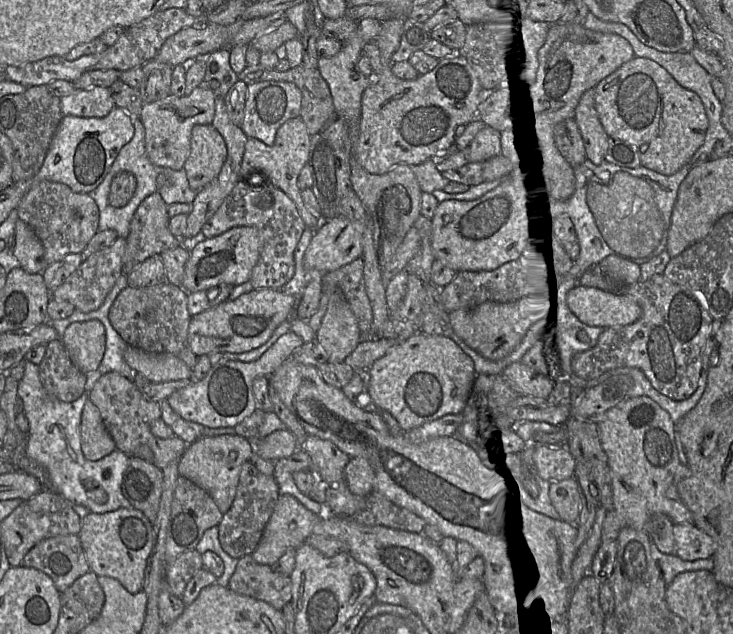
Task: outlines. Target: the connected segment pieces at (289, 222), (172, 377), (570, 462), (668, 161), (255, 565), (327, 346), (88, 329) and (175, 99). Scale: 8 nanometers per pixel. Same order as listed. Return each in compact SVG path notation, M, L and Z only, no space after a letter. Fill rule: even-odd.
M255 176L247 181L240 178L201 232L207 238L221 235L233 227L254 226L261 233L261 253L250 278L254 289L280 290L295 273L294 252L306 228L295 203L267 178ZM264 179L264 180L263 180Z
M128 345L123 356L132 369L152 383L189 379L192 375L192 369L171 353L148 353Z
M535 445L532 460L538 475L548 482L574 478L576 461L567 447Z
M634 57L601 80L595 90L595 108L610 139L621 140L635 148L641 165L663 175L673 175L687 164L705 141L709 119L700 97L683 88L658 63Z
M251 555L238 560L227 587L238 594L267 602L281 611L292 601L291 576L274 571L270 565L256 562Z
M332 292L315 340L325 349L327 362L344 362L362 339L357 318L343 293Z
M99 320L70 324L60 340L81 372L87 374L99 367L106 348L105 327Z
M207 84L181 97L169 94L151 103L144 103L139 119L145 128L145 147L150 161L161 167L180 170L190 152L191 133L195 125L211 124L215 115L216 96Z

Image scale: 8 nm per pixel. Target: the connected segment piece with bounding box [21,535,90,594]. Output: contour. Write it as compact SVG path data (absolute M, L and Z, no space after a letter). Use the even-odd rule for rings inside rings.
M59 535L40 541L25 554L21 566L35 568L48 575L60 594L90 570L78 535Z

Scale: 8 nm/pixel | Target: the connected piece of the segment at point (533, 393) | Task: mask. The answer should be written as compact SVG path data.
M522 361L507 365L502 375L519 396L530 396L542 400L548 398L556 384L549 375L536 373Z

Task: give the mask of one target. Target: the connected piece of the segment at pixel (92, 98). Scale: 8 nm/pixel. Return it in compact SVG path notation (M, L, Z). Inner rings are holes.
M100 86L77 89L60 99L63 116L102 118L115 106L110 89Z

